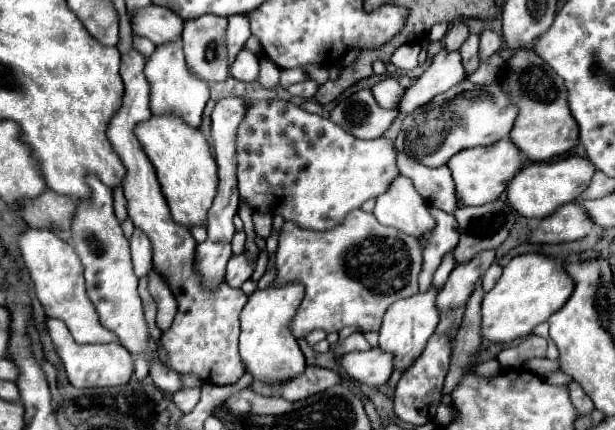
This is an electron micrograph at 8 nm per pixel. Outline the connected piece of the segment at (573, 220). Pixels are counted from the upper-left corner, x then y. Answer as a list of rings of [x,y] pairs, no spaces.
[[[563,204],[551,216],[539,220],[531,230],[531,244],[563,244],[585,238],[593,230],[593,222],[587,218],[581,204]]]

